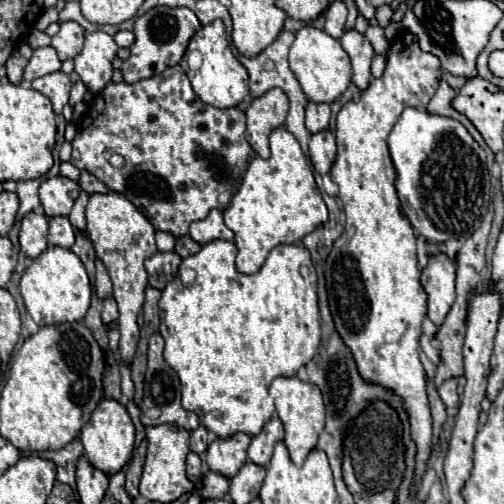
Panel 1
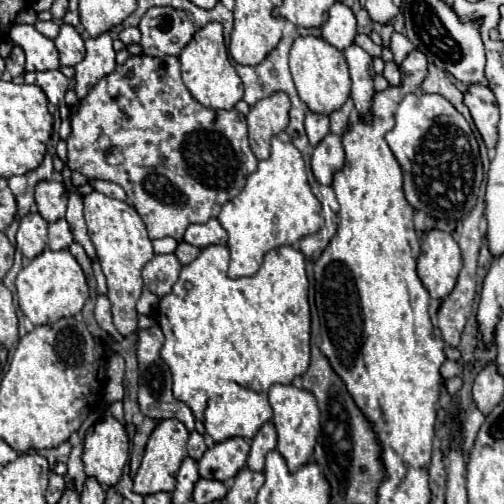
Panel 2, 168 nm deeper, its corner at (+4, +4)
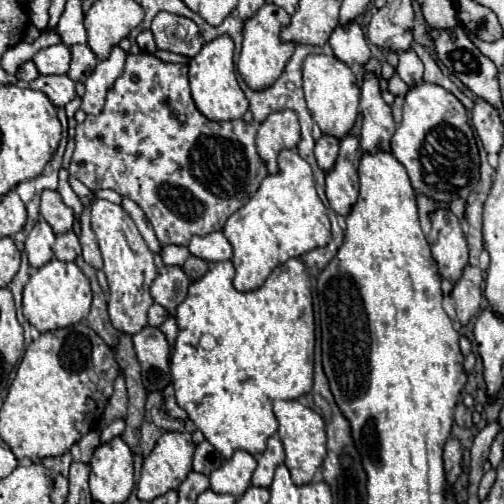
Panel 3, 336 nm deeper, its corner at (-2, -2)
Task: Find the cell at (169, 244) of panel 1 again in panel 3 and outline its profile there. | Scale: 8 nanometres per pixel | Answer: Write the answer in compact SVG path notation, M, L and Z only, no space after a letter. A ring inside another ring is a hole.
M168 244L168 246L162 246L162 250L160 250L160 258L166 266L182 266L188 256L190 256L190 252L186 246Z

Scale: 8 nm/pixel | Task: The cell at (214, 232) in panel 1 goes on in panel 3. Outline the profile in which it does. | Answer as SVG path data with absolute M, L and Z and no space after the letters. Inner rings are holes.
M212 232L206 236L194 236L188 244L190 254L206 262L222 262L232 258L232 246L222 232Z

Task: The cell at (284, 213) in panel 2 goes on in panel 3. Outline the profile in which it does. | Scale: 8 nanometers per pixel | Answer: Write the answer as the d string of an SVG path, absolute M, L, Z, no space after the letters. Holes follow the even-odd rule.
M284 148L278 154L278 168L280 172L268 174L248 204L230 216L222 230L234 248L234 288L240 292L260 288L276 266L288 258L300 258L314 248L326 246L332 240L326 206L316 194L310 164L296 150Z

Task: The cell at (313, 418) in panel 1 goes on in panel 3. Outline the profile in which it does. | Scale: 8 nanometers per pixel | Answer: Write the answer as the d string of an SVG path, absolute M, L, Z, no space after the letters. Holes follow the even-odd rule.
M276 400L274 414L278 418L278 434L286 450L284 464L288 466L294 484L308 484L326 456L326 430L324 420L312 408L302 406L298 400Z

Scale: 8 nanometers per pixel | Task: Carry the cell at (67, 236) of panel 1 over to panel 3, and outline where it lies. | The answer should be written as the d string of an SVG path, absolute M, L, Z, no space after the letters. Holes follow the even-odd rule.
M74 230L64 232L60 236L56 236L56 244L54 244L54 256L62 262L72 262L80 252L80 242L78 236L74 234Z

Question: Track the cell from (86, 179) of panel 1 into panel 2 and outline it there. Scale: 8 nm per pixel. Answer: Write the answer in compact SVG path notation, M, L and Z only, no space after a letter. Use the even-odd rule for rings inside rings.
M92 180L90 182L92 186L94 186L94 190L98 190L98 192L102 192L102 194L106 194L106 196L110 196L110 198L118 198L118 200L128 200L126 198L126 192L118 186L118 184L114 184L114 182L104 182L104 180Z

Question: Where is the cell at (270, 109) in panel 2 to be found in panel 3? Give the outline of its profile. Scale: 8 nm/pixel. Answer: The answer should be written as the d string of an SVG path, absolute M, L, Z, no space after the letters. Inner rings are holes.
M294 110L272 112L264 122L260 122L256 146L270 174L278 172L278 164L276 164L278 152L282 148L294 148L298 140L300 140L300 126Z

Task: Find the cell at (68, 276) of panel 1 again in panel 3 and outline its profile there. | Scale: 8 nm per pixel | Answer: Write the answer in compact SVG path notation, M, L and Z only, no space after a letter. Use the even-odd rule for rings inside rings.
M52 258L42 268L36 268L30 280L26 282L22 312L38 332L50 332L84 320L90 312L90 304L92 304L90 282L84 276L84 272L76 266L76 262L60 262Z

